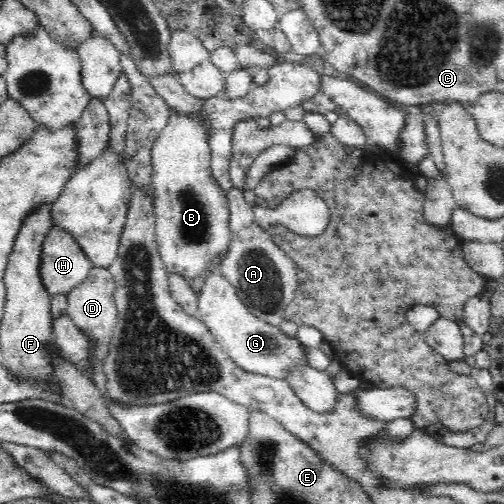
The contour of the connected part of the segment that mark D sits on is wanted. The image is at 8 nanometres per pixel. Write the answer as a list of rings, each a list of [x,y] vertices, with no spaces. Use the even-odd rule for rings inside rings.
[[[93,267],[88,278],[67,292],[66,314],[74,321],[74,325],[90,339],[90,354],[86,358],[87,366],[81,374],[85,374],[92,381],[94,370],[105,362],[108,356],[110,343],[114,334],[114,327],[117,325],[117,306],[114,296],[114,279],[110,271],[105,268]]]

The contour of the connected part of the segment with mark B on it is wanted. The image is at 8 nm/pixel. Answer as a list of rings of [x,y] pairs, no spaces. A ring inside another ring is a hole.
[[[196,110],[196,112],[174,112],[170,114],[170,118],[166,126],[162,129],[162,132],[155,138],[154,144],[152,144],[150,158],[153,168],[152,184],[154,187],[153,204],[154,214],[156,217],[155,222],[155,242],[161,259],[165,262],[167,271],[169,273],[176,273],[182,275],[187,281],[196,278],[201,274],[208,273],[208,276],[214,271],[206,271],[212,258],[216,258],[218,254],[226,252],[230,244],[230,229],[229,229],[229,202],[222,190],[222,187],[216,182],[211,172],[211,148],[209,143],[209,120],[207,120],[207,112],[205,110]]]

